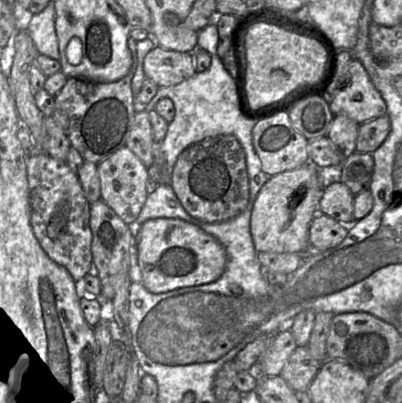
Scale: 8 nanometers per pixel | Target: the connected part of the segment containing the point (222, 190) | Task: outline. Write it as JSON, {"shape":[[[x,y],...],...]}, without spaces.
{"shape":[[[233,135],[209,137],[183,150],[173,168],[170,184],[186,212],[208,222],[228,221],[245,210],[249,201],[246,155]]]}

